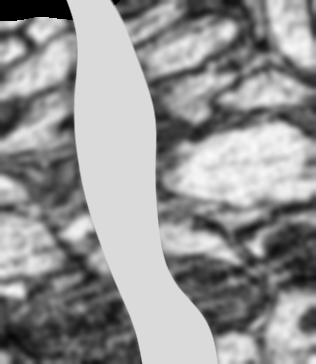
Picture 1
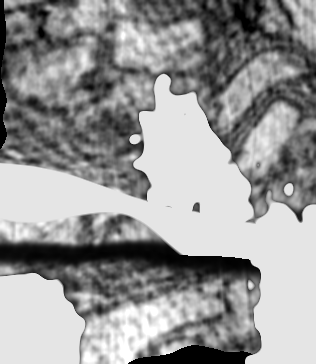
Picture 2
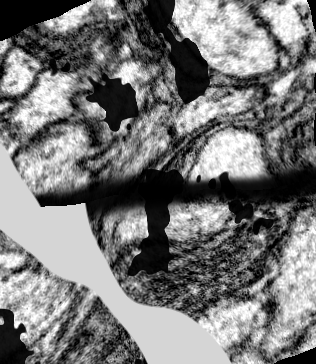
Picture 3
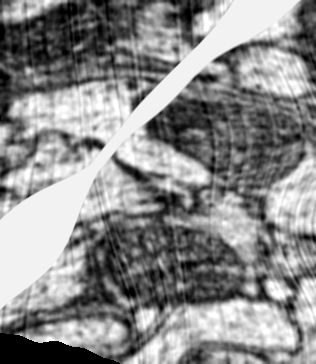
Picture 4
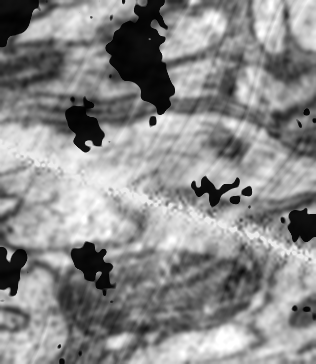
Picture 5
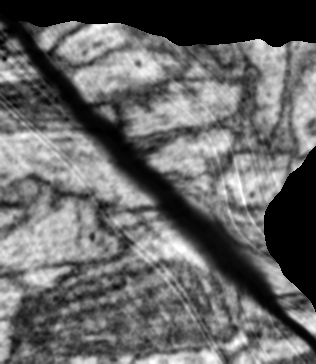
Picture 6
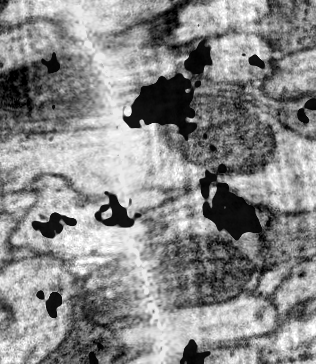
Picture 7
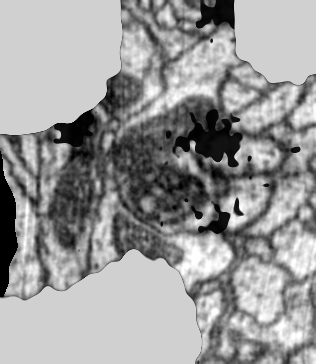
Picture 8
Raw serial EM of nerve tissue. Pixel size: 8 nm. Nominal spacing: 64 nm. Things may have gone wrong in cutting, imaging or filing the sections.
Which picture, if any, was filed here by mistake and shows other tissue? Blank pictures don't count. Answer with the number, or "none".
8

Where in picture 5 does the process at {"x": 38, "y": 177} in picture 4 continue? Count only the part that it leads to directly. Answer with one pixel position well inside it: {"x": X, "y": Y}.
{"x": 54, "y": 215}

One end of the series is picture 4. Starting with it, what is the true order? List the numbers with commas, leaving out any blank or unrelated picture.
4, 7, 6, 5, 1, 3, 2

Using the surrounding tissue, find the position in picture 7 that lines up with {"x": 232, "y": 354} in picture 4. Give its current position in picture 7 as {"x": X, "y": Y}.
{"x": 239, "y": 349}

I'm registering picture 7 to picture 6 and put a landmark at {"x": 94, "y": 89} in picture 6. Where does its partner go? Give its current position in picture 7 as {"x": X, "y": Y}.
{"x": 111, "y": 21}

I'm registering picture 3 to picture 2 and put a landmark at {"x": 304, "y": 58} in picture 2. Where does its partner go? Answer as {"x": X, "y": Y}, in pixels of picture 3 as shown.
{"x": 244, "y": 92}

